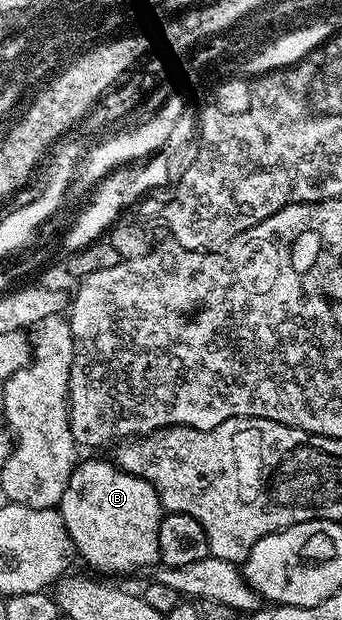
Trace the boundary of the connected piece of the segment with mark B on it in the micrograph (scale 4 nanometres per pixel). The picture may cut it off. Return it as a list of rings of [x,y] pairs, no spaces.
[[[105,459],[78,462],[77,468],[71,473],[71,481],[67,481],[67,489],[63,489],[59,510],[63,525],[67,525],[67,533],[71,533],[77,555],[85,558],[95,570],[102,571],[97,572],[102,576],[129,575],[144,567],[156,568],[159,563],[159,525],[163,508],[153,484],[121,470],[116,463]]]

